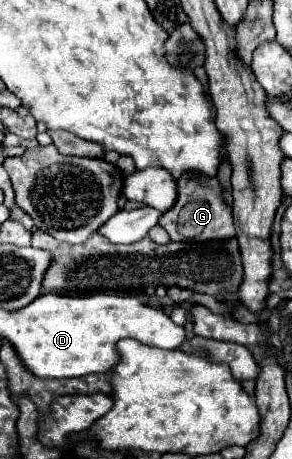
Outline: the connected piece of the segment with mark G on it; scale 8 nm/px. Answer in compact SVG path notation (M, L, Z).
M191 172L181 174L181 178L177 180L179 186L179 198L175 202L175 206L171 210L167 210L163 214L163 218L159 220L159 224L167 230L167 234L171 236L171 240L197 240L197 242L205 242L205 240L215 240L215 238L231 238L235 236L235 228L233 228L233 218L231 218L231 206L225 202L223 198L223 186L219 184L217 176L205 176L205 174L195 174L191 176Z

